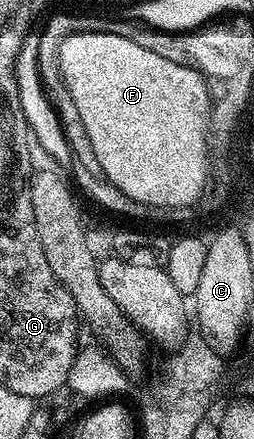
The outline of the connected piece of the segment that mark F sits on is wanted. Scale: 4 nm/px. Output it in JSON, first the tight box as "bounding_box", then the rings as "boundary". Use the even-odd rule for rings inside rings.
{"bounding_box":[59,31,209,209],"boundary":[[[96,31],[95,33],[79,33],[67,37],[59,49],[59,65],[63,73],[63,81],[66,82],[71,96],[76,105],[79,105],[79,117],[83,117],[84,128],[91,139],[91,146],[95,151],[95,157],[102,165],[106,180],[112,183],[117,190],[128,199],[133,199],[139,205],[145,203],[149,207],[165,207],[172,209],[177,203],[185,203],[197,195],[202,183],[203,172],[203,128],[205,128],[206,116],[209,113],[209,84],[200,71],[193,67],[184,67],[175,61],[171,61],[166,55],[151,53],[151,49],[143,49],[143,45],[135,45],[127,37],[119,37],[111,33]]]}

